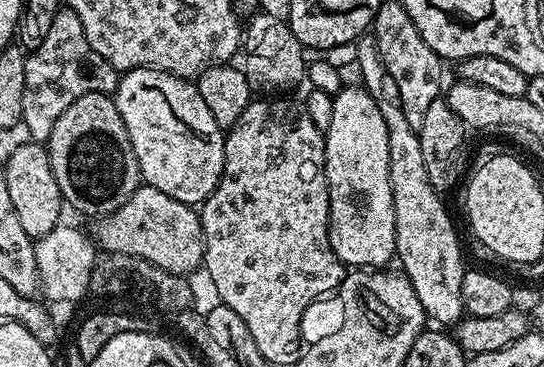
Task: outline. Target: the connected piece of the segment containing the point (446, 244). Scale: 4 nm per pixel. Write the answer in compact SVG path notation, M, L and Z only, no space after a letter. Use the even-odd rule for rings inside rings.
M366 35L357 42L356 69L362 72L361 84L376 99L380 115L388 127L388 175L392 183L392 203L396 219L396 261L406 280L412 283L424 311L434 317L439 326L453 327L462 320L462 280L467 262L462 262L462 245L454 230L454 221L442 202L443 194L432 187L428 179L428 167L424 167L424 155L420 151L420 139L415 126L404 119L400 103L400 87L388 75L388 67L380 59L373 36Z

